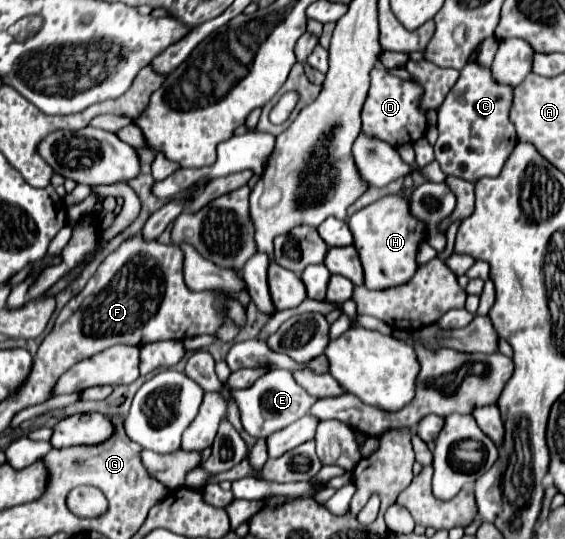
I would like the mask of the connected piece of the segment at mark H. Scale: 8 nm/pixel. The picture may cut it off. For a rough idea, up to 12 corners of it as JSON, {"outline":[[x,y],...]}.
{"outline":[[405,195],[349,217],[365,285],[417,271],[427,225]]}

